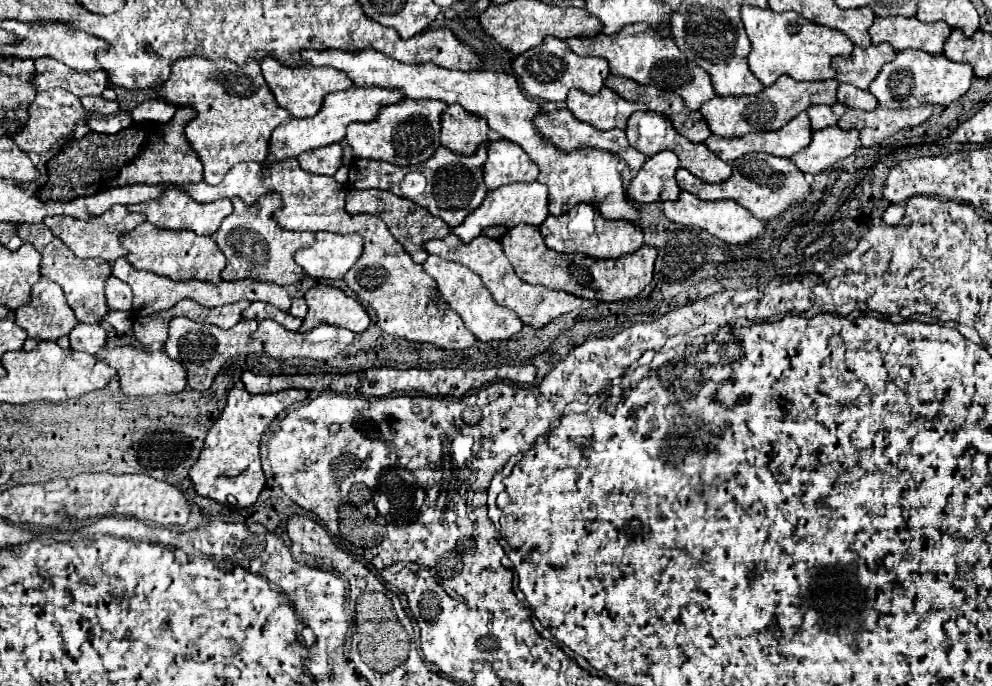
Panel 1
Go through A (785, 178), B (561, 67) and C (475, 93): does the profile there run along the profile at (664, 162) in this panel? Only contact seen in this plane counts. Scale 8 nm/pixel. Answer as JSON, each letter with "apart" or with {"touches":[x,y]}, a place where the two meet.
{"A":{"touches":[677,180]},"B":"apart","C":{"touches":[627,194]}}

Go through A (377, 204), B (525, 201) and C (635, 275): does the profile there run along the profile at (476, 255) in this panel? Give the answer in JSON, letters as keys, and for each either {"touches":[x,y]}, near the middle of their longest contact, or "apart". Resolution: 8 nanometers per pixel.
{"A":{"touches":[433,239]},"B":{"touches":[463,240]},"C":{"touches":[539,284]}}

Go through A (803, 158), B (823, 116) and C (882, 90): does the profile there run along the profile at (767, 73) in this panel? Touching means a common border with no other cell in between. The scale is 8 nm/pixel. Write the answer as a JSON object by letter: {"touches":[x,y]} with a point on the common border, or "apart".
{"A":"apart","B":"apart","C":"apart"}

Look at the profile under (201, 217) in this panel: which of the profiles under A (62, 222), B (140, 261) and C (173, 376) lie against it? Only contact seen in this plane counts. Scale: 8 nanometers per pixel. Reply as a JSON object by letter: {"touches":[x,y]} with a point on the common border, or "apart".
{"A":{"touches":[137,212]},"B":{"touches":[178,230]},"C":"apart"}

